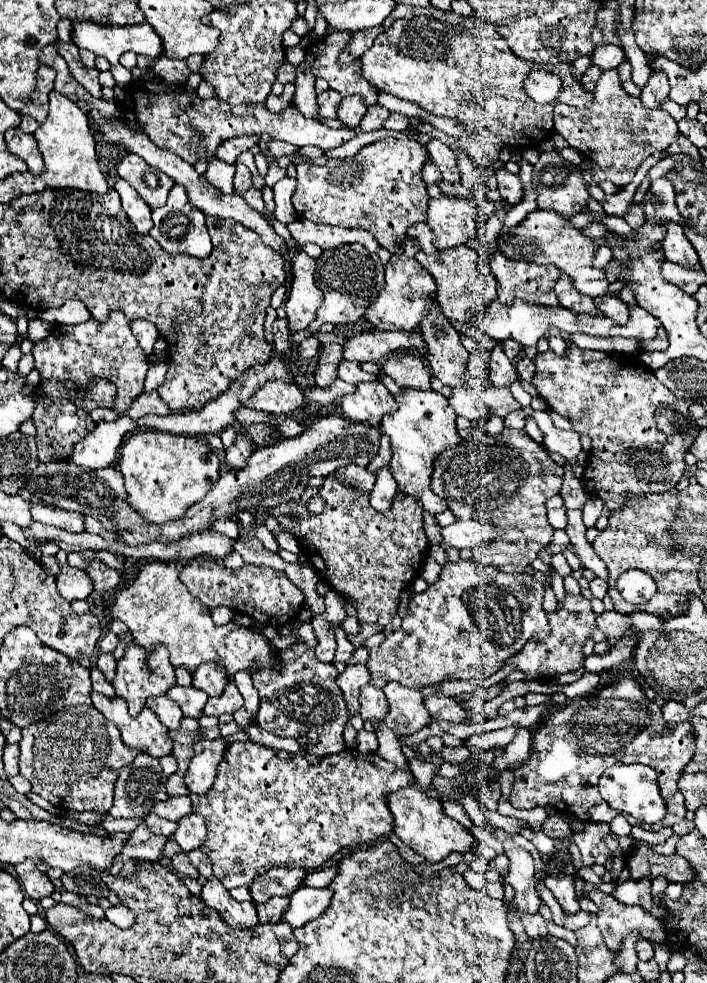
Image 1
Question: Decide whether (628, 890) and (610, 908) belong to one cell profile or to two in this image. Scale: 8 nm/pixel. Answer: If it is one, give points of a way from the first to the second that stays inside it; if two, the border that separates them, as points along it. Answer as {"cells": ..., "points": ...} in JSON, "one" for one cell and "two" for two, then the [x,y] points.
{"cells":"two","points":[[612,894],[621,903],[643,907],[643,909],[652,913],[658,920],[665,921]]}

